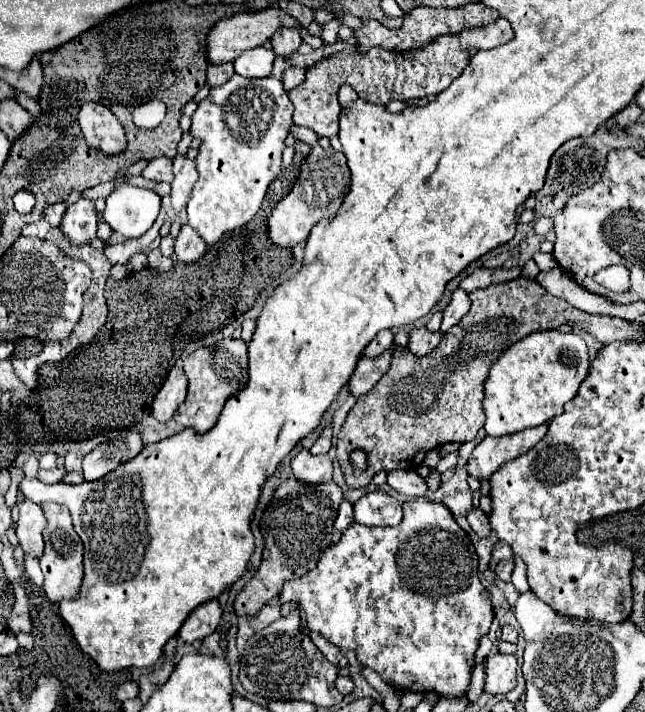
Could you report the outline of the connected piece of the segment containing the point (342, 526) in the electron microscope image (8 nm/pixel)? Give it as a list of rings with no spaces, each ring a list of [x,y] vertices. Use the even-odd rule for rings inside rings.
[[[343,501],[339,507],[339,515],[335,519],[335,529],[343,533],[349,527],[349,523],[353,523],[353,505],[349,501]]]

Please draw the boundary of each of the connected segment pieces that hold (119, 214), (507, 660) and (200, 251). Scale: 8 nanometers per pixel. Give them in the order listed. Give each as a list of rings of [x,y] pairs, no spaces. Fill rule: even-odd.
[[[121,185],[105,201],[105,221],[125,239],[141,237],[155,223],[161,209],[161,197],[143,187]]]
[[[489,655],[487,657],[487,677],[485,677],[485,691],[487,693],[509,693],[515,689],[517,679],[517,659],[515,655]]]
[[[183,225],[181,233],[175,241],[175,255],[185,263],[193,263],[193,261],[201,261],[205,253],[207,253],[205,241],[201,237],[197,237],[197,233],[195,233],[195,229],[191,229],[191,225]]]

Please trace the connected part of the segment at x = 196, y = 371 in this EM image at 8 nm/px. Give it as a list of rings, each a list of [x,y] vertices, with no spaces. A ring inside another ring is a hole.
[[[223,339],[211,347],[201,347],[185,359],[183,369],[189,377],[189,391],[173,419],[183,427],[193,427],[197,433],[209,431],[215,425],[225,399],[247,383],[247,345],[243,339]]]

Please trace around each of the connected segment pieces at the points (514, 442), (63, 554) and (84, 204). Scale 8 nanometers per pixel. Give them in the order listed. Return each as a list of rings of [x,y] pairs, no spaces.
[[[547,423],[537,425],[535,429],[513,433],[513,435],[501,435],[501,437],[487,435],[473,449],[469,457],[469,465],[467,465],[469,475],[479,477],[479,479],[489,479],[495,473],[495,469],[499,469],[503,463],[517,459],[519,455],[535,447],[545,433],[547,433]]]
[[[41,503],[43,513],[47,517],[47,527],[43,531],[45,537],[45,553],[41,557],[41,571],[45,575],[45,595],[51,603],[59,603],[63,599],[77,599],[83,581],[83,543],[75,533],[69,511],[57,503]]]
[[[79,199],[77,203],[69,205],[59,231],[73,247],[93,245],[97,239],[97,211],[95,203],[89,199]]]

